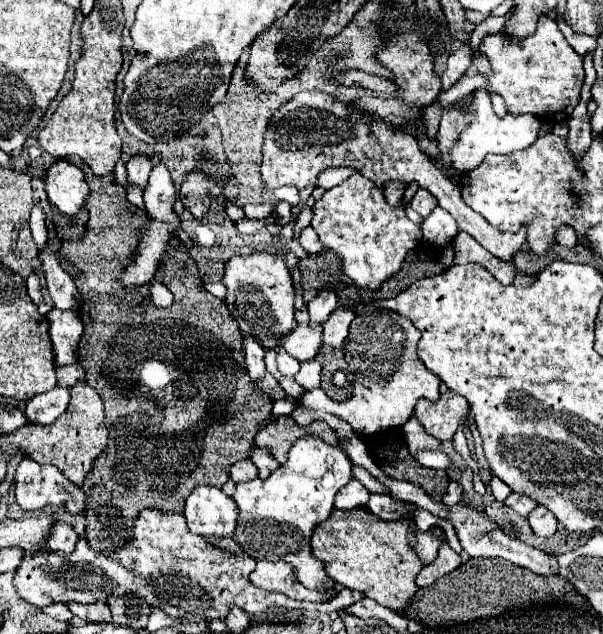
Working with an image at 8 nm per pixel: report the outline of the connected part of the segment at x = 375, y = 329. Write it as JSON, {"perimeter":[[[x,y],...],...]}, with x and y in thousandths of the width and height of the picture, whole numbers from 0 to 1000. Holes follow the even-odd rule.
{"perimeter":[[[607,481],[597,494],[590,494],[577,535],[570,541],[570,566],[587,591],[584,626],[574,632],[547,629],[541,636],[541,648],[580,667],[590,683],[620,686],[647,674],[667,674],[683,658],[693,629],[730,629],[730,598],[693,566],[690,544],[697,538],[697,522],[675,500]],[[597,538],[607,538],[607,544],[597,544]]]}

